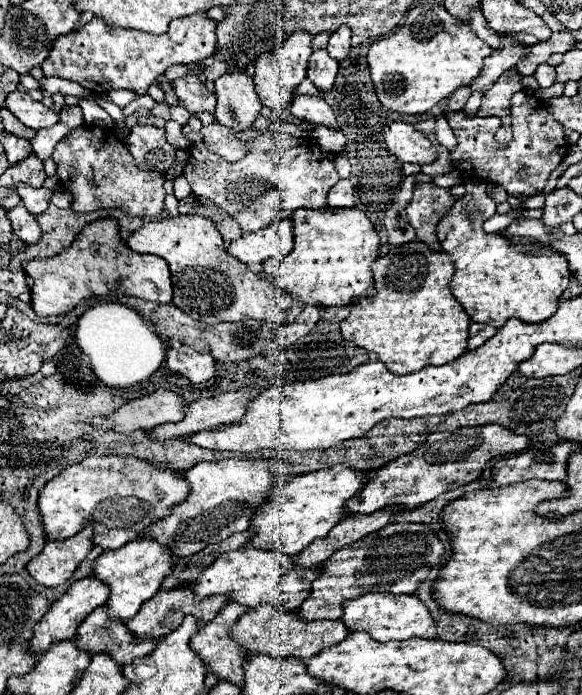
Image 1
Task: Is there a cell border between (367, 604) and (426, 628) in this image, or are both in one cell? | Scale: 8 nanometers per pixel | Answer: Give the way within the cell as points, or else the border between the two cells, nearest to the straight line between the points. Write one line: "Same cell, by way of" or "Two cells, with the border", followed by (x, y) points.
Same cell, by way of (379, 598), (408, 613), (421, 610)

